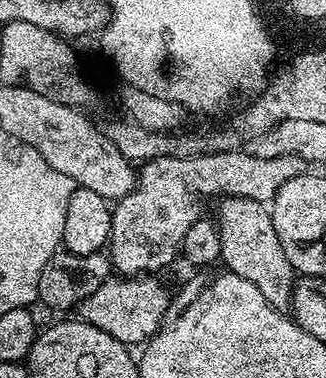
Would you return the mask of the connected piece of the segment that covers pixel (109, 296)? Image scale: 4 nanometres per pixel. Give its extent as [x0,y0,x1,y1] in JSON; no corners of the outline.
[79,273,171,345]

